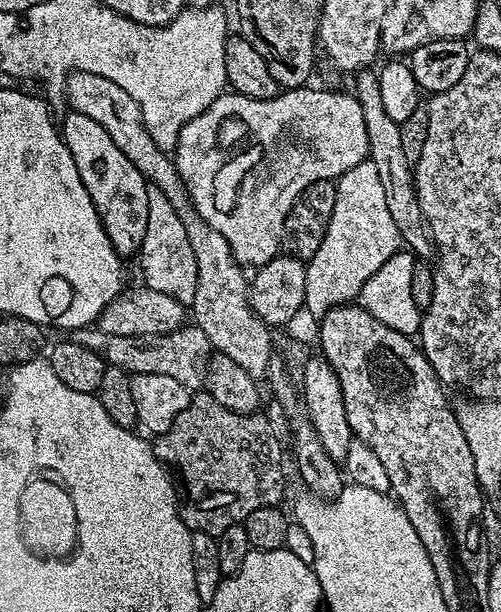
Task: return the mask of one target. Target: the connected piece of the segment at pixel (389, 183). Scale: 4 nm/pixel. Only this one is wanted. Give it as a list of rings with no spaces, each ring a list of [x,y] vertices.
[[[361,71],[355,80],[354,95],[356,101],[362,106],[362,116],[366,118],[368,159],[372,160],[374,167],[378,169],[378,179],[382,181],[386,194],[386,206],[390,210],[390,218],[394,218],[394,226],[398,226],[398,234],[403,247],[416,258],[435,257],[436,243],[432,241],[428,223],[424,220],[422,206],[418,206],[414,164],[406,158],[406,153],[404,153],[400,122],[390,118],[382,108],[379,78],[375,71]]]

